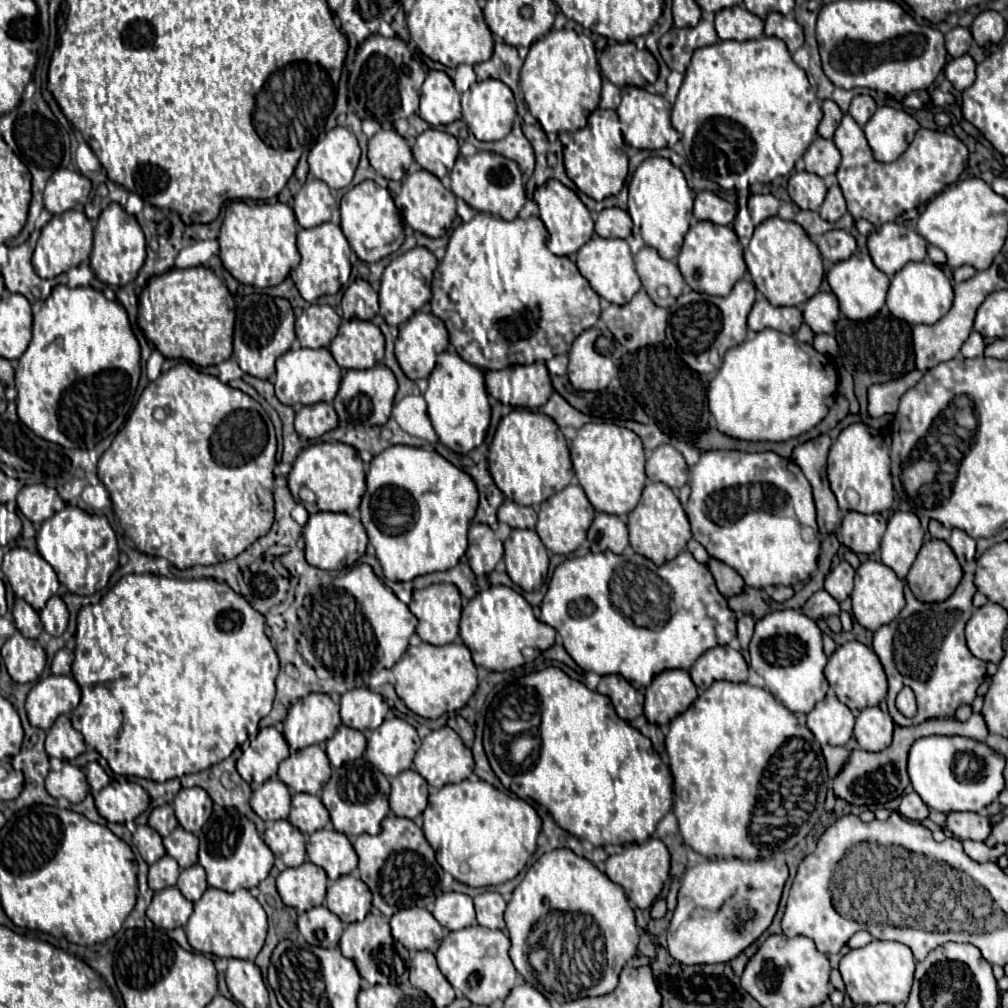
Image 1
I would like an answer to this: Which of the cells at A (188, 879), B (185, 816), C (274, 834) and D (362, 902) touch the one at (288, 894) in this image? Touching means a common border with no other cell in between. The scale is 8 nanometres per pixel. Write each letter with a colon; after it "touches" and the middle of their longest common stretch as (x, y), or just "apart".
A: apart
B: apart
C: touches (298, 865)
D: touches (326, 892)

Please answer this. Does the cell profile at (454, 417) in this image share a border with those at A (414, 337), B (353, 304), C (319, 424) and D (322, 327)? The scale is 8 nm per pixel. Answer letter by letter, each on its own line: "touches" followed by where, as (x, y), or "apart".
A: touches (435, 363)
B: apart
C: apart
D: apart

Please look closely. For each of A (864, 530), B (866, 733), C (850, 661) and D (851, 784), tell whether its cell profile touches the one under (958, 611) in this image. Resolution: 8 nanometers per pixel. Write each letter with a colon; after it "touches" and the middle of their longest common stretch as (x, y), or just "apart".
A: apart
B: touches (891, 717)
C: touches (882, 668)
D: touches (924, 722)

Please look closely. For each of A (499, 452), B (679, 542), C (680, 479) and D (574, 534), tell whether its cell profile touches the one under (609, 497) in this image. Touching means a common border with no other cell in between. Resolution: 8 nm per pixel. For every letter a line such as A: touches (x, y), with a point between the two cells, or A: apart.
A: touches (571, 461)
B: touches (639, 499)
C: touches (644, 464)
D: touches (586, 496)

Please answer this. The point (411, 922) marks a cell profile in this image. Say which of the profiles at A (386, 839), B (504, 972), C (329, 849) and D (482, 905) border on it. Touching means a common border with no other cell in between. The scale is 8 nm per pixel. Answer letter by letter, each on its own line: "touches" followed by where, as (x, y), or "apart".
A: touches (410, 907)
B: touches (440, 943)
C: apart
D: apart

